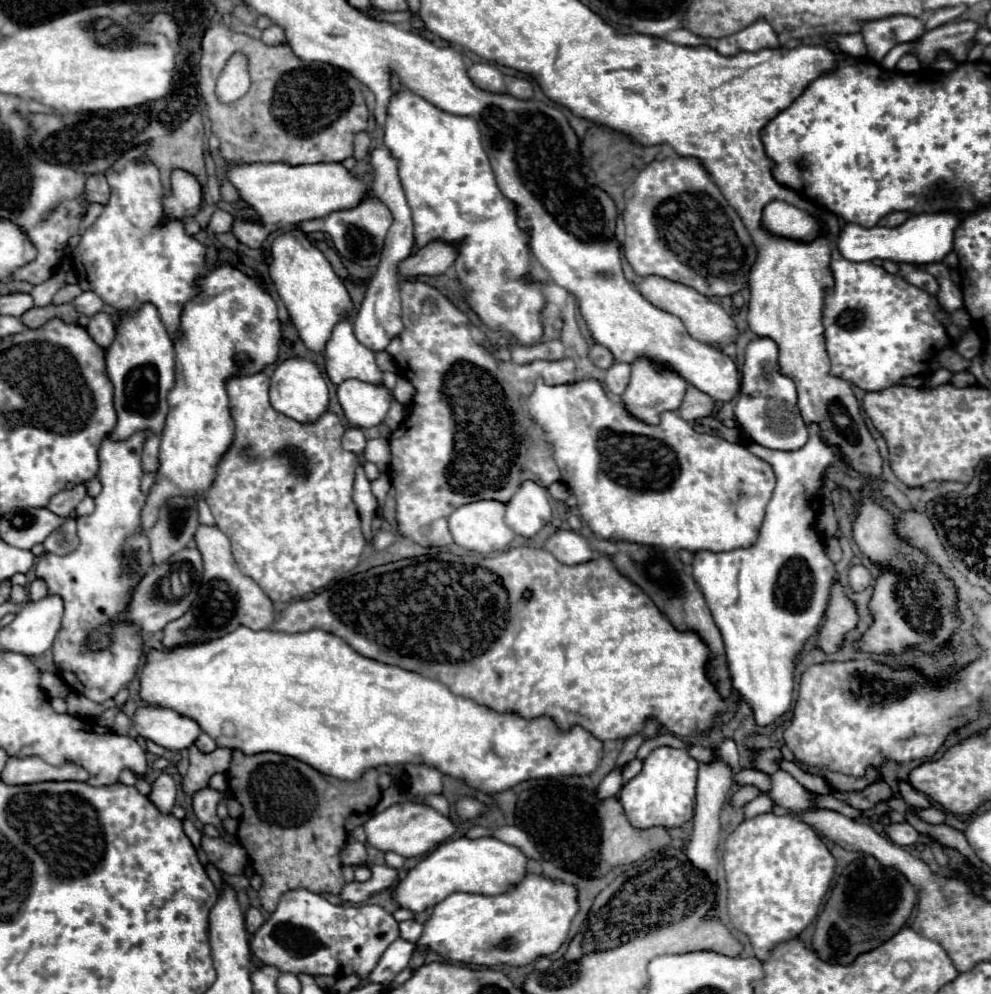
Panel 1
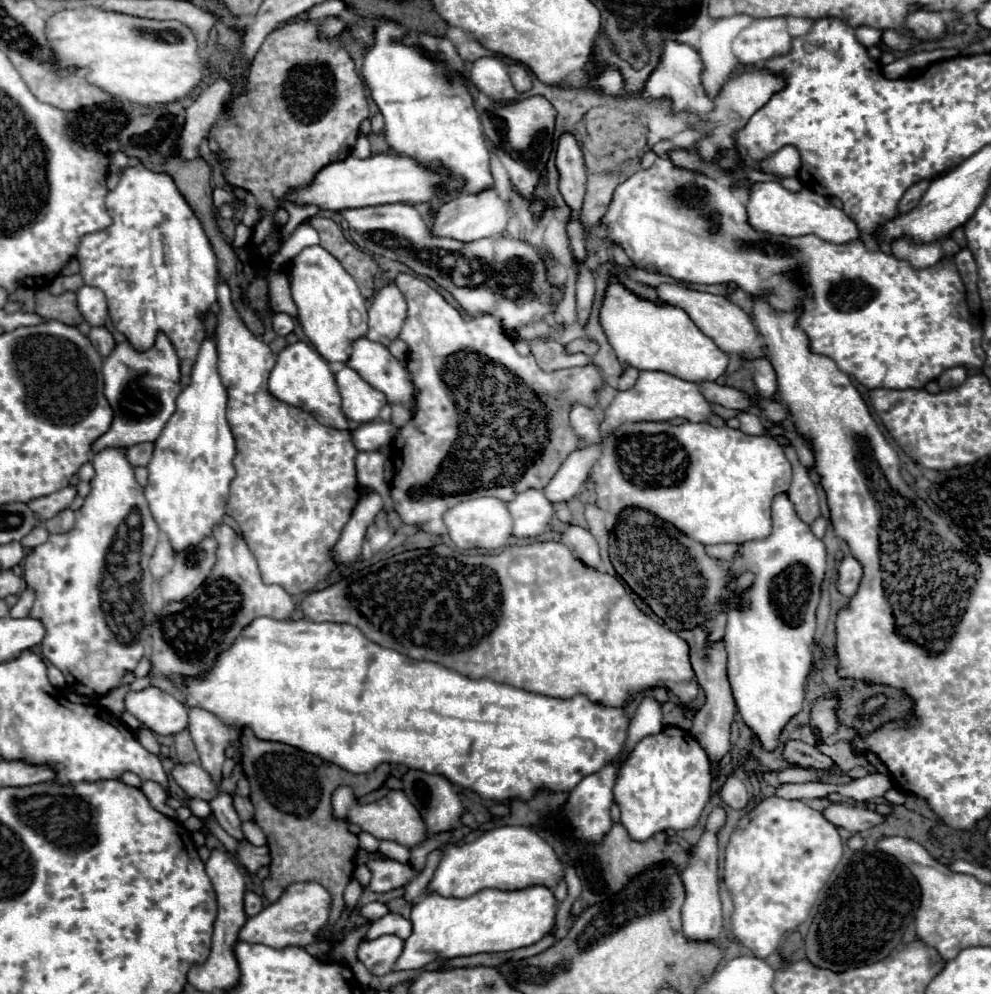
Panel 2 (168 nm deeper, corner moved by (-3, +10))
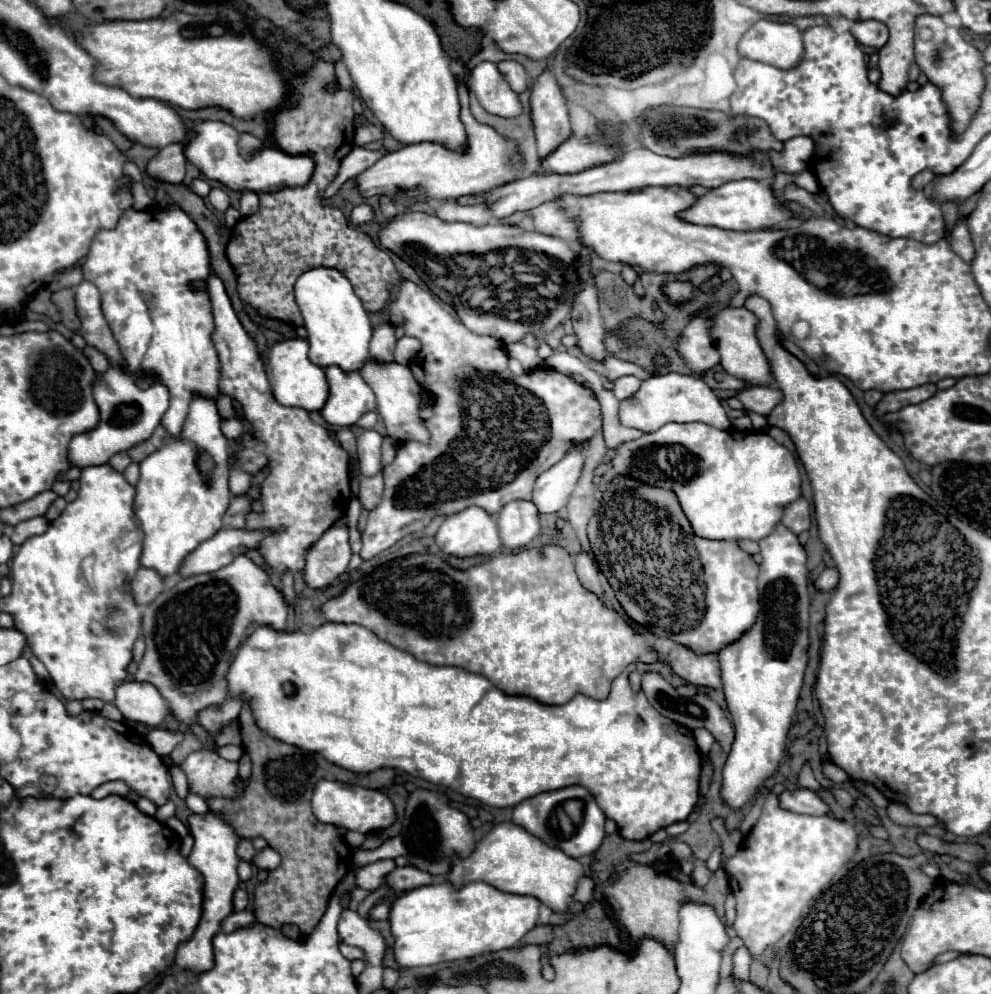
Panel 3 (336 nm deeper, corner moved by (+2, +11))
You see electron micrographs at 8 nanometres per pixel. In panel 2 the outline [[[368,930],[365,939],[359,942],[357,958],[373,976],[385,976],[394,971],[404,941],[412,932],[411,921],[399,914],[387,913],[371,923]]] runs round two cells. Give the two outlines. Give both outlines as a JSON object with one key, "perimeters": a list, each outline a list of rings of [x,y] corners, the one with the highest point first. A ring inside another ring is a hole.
{"perimeters":[[[[387,913],[381,919],[371,923],[368,930],[364,936],[368,940],[377,938],[378,936],[395,935],[405,941],[406,938],[409,938],[412,927],[409,919],[403,918],[399,914]]],[[[395,935],[363,939],[357,948],[357,958],[373,976],[385,976],[394,971],[394,964],[403,951],[404,940]]]]}

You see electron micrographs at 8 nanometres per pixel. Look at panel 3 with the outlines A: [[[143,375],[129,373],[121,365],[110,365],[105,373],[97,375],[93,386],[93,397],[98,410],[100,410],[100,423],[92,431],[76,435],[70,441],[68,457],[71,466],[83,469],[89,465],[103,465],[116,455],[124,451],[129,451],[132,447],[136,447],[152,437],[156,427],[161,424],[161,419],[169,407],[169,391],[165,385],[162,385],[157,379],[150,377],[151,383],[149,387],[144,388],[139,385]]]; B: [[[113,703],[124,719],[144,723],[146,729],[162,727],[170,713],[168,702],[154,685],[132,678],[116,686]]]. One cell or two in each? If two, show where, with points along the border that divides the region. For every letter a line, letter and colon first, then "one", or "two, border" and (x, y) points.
A: one
B: one

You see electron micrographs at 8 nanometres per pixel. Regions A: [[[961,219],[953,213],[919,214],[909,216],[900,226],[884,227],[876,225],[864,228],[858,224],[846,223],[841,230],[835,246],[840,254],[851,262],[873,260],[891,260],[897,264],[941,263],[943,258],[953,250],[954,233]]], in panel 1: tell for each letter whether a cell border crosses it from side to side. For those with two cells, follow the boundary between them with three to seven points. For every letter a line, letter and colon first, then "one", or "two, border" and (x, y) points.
A: one

